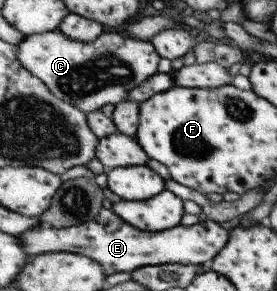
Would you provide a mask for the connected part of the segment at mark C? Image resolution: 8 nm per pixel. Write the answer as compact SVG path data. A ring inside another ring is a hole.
M58 29L27 36L20 47L21 63L33 75L38 76L55 96L88 115L91 112L100 111L105 105L116 107L124 100L129 100L131 91L158 73L159 61L162 58L152 42L129 38L124 33L110 31L104 32L95 42L84 43L71 39Z

